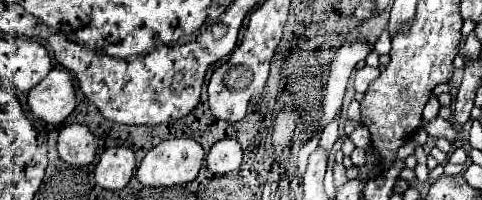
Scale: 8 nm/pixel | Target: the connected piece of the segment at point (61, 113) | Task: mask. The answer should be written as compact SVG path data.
M52 69L48 77L28 93L28 107L36 119L60 125L76 107L74 79L64 69Z

